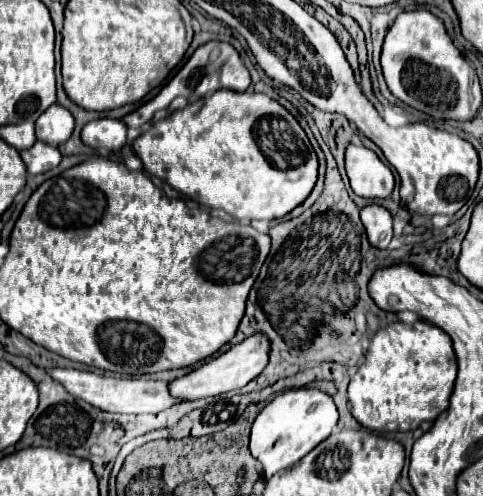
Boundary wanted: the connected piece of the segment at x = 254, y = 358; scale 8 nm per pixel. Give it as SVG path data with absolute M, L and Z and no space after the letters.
M251 335L247 337L243 343L231 347L229 351L225 351L223 355L203 363L201 367L189 371L183 377L173 379L169 385L169 393L175 399L183 399L183 401L193 401L193 399L203 399L203 397L213 397L219 393L227 393L227 391L235 391L241 389L243 385L247 385L251 379L255 379L267 365L269 361L269 341L265 335Z

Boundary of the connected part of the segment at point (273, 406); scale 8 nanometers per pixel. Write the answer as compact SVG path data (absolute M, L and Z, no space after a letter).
M291 389L277 395L265 405L257 415L251 429L251 455L263 465L265 477L273 477L277 471L283 471L295 465L321 441L325 441L333 427L337 425L339 413L333 399L319 389Z

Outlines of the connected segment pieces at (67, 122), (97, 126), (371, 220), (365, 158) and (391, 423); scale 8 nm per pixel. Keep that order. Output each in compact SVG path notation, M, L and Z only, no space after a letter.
M51 105L37 121L35 121L35 129L37 129L37 139L43 143L49 143L53 147L65 143L71 133L73 133L75 121L73 115L61 107L61 105Z
M97 119L83 127L81 141L91 147L119 149L127 139L127 127L115 119Z
M367 205L361 209L361 221L365 225L371 245L379 247L379 249L387 249L387 245L393 237L391 213L381 205Z
M349 143L345 149L345 171L351 189L365 199L385 199L393 191L391 169L365 145Z
M425 321L413 325L391 323L375 333L371 345L365 353L361 367L349 383L349 401L353 417L367 429L379 433L393 431L415 431L423 421L433 421L439 413L449 407L449 397L453 393L453 383L457 377L457 357L449 335Z

